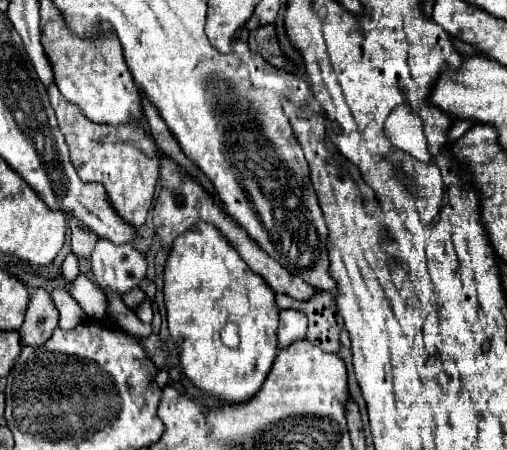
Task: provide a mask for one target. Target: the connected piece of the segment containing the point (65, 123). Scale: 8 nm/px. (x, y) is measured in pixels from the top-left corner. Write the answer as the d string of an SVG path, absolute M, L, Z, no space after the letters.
M52 84L48 94L80 180L102 184L116 214L138 230L148 216L158 182L158 150L152 136L146 128L104 128L92 124L86 116L80 116L80 110L74 104L66 104L56 84Z

